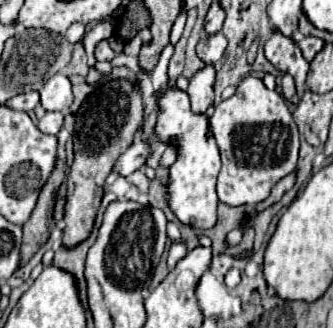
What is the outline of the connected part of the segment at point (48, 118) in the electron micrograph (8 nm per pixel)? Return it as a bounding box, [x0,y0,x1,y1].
[37,113,63,135]

